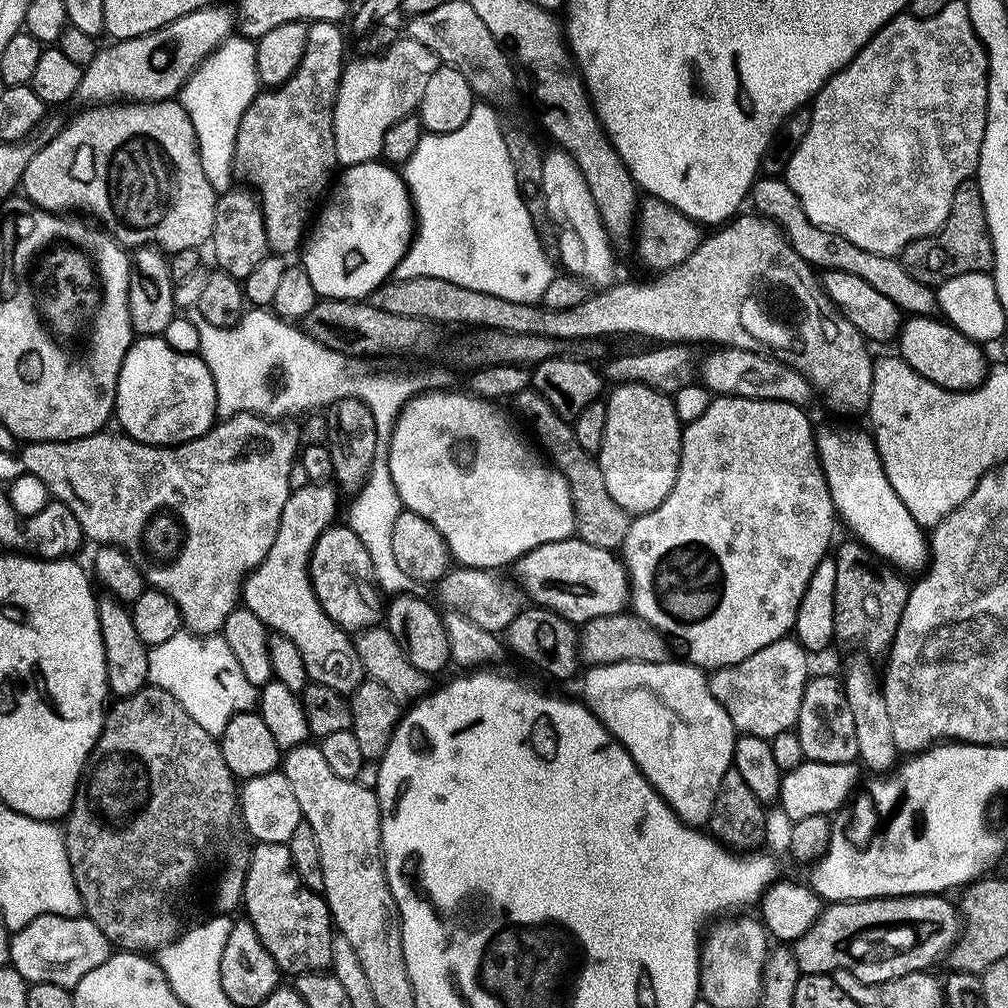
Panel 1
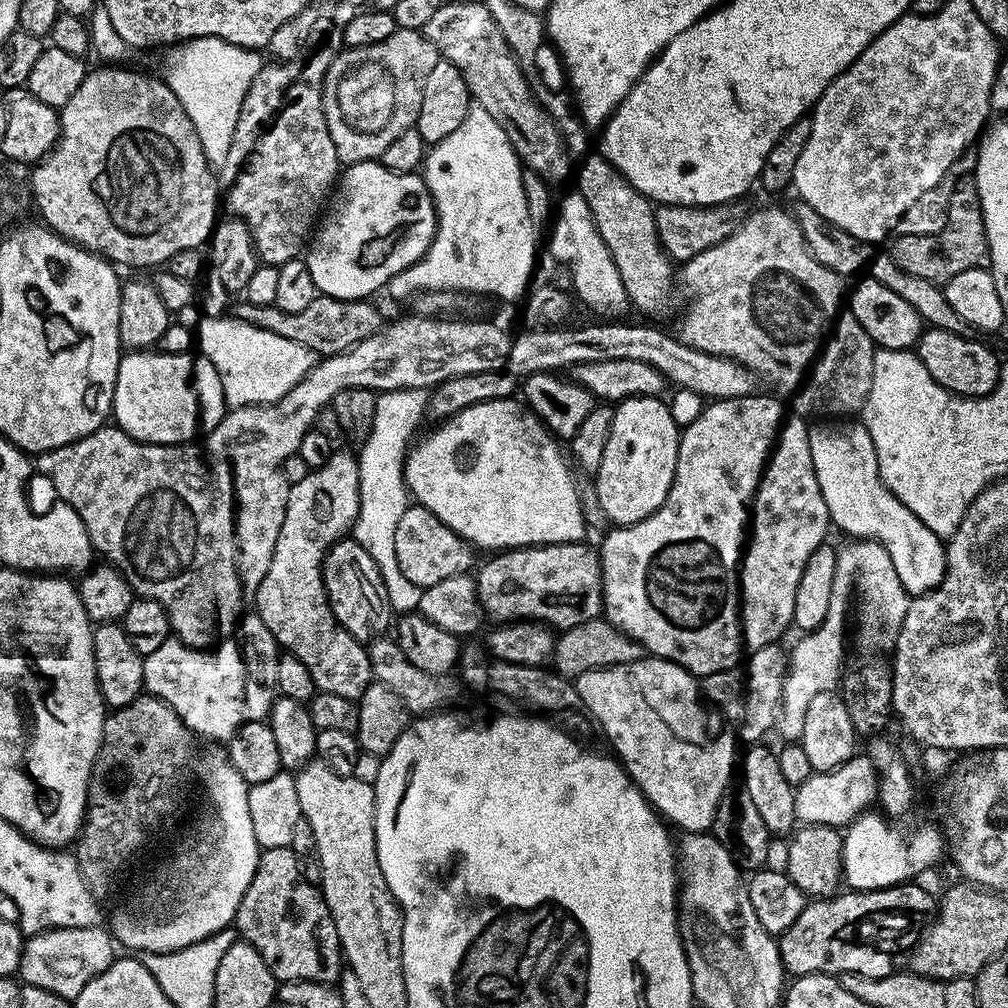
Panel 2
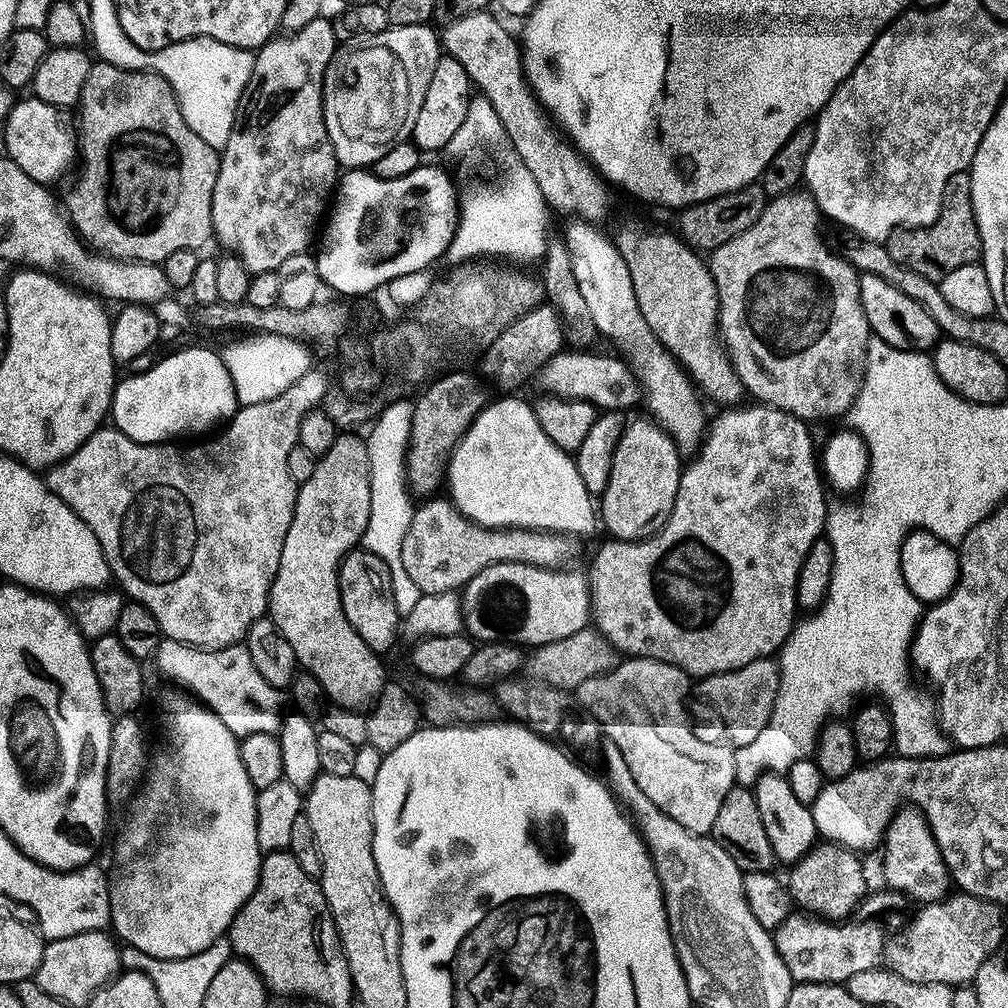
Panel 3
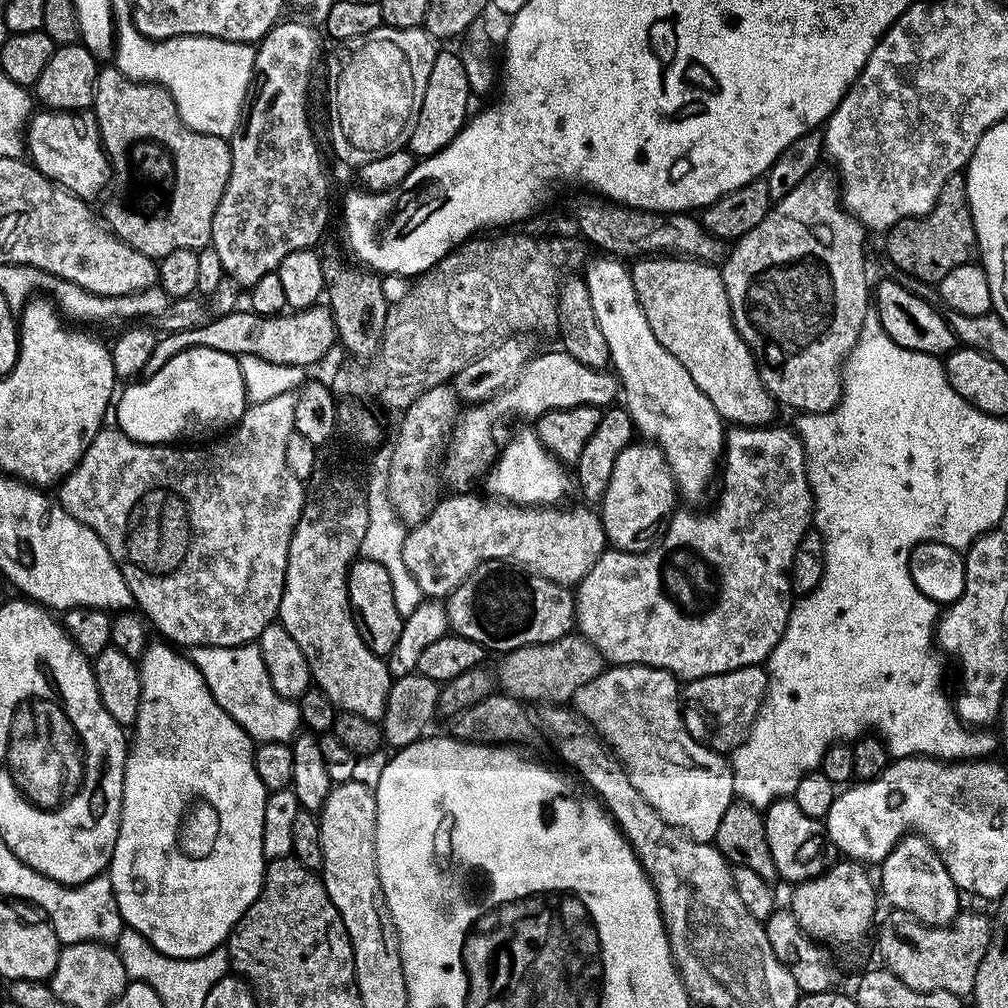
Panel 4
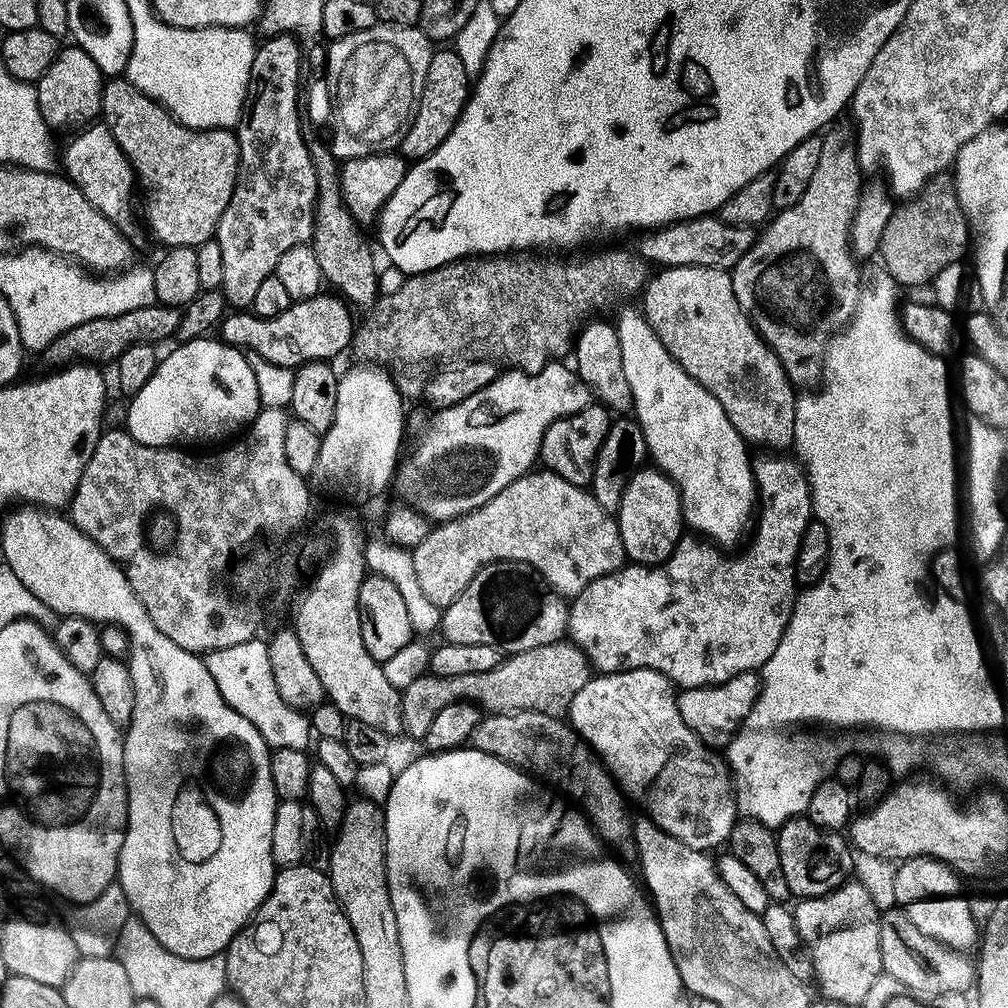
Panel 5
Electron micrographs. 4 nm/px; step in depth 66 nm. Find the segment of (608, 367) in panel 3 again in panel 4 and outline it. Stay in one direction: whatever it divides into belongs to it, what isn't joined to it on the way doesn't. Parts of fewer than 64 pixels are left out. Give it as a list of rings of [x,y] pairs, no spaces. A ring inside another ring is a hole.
[[[555,350],[533,356],[530,363],[524,367],[522,374],[505,392],[499,392],[488,400],[481,400],[465,407],[455,421],[452,433],[447,440],[446,451],[442,456],[442,476],[456,494],[464,494],[476,479],[487,477],[497,455],[496,427],[511,416],[521,416],[529,422],[535,421],[542,414],[577,408],[592,404],[604,410],[617,403],[622,389],[619,380],[611,371],[603,368],[591,368],[569,352]]]

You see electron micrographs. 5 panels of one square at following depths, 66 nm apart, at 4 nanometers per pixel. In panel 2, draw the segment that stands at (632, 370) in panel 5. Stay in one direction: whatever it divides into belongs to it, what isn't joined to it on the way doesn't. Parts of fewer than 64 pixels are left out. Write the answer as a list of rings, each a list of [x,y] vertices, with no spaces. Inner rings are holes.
[[[572,190],[569,196],[558,200],[554,212],[554,223],[550,228],[550,245],[552,252],[568,267],[572,275],[572,284],[576,287],[575,295],[588,308],[596,312],[620,312],[629,307],[628,295],[622,286],[622,278],[618,278],[618,266],[614,266],[614,258],[610,250],[606,250],[606,242],[596,229],[592,211],[588,208],[586,198],[582,198],[579,190]]]

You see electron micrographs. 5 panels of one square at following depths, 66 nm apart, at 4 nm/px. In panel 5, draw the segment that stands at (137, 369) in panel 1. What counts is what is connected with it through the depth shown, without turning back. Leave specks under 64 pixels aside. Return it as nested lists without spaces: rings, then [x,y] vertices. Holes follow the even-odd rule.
[[[220,338],[212,339],[177,343],[177,348],[157,363],[150,382],[131,397],[126,430],[135,440],[166,448],[184,442],[180,440],[216,440],[251,424],[262,407],[254,370],[241,349]]]

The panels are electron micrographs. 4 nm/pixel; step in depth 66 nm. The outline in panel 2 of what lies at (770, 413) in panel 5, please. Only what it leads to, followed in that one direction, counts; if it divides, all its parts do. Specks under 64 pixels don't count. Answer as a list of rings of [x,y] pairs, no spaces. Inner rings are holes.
[[[599,154],[586,157],[581,164],[579,161],[574,172],[574,180],[575,176],[575,187],[582,194],[582,198],[586,198],[598,234],[602,242],[606,242],[606,250],[610,250],[614,258],[614,266],[618,266],[618,278],[622,278],[622,286],[628,295],[629,305],[633,309],[636,307],[638,311],[645,312],[648,315],[645,317],[652,318],[655,312],[660,312],[667,306],[668,299],[672,296],[672,280],[674,284],[674,272],[672,276],[674,261],[664,251],[660,244],[659,234],[656,233],[653,201],[643,196],[605,156]]]

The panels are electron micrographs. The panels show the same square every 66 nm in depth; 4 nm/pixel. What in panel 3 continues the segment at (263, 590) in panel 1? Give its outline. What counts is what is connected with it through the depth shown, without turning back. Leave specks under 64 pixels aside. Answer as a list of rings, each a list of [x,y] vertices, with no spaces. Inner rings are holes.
[[[352,434],[337,435],[334,446],[330,446],[330,450],[326,450],[324,456],[317,459],[314,466],[314,474],[310,474],[310,478],[306,478],[306,482],[299,485],[296,490],[296,501],[294,502],[294,518],[290,522],[290,530],[286,530],[286,538],[282,542],[282,558],[278,562],[278,570],[276,571],[276,581],[272,584],[272,589],[268,592],[268,610],[267,615],[274,622],[274,626],[278,626],[278,630],[286,642],[290,642],[290,646],[296,655],[296,663],[305,672],[309,672],[313,678],[322,686],[322,690],[326,693],[327,699],[332,702],[339,702],[344,706],[359,705],[359,700],[375,701],[380,691],[385,686],[386,677],[380,671],[383,670],[383,659],[378,658],[377,652],[370,650],[370,646],[366,646],[366,642],[362,642],[362,638],[358,638],[358,630],[354,630],[354,626],[350,626],[350,622],[346,618],[346,614],[342,610],[340,602],[340,587],[338,586],[338,574],[340,573],[340,563],[344,561],[344,555],[353,551],[361,543],[367,522],[370,519],[370,466],[367,462],[367,446],[363,439],[360,440],[356,436],[348,436]]]

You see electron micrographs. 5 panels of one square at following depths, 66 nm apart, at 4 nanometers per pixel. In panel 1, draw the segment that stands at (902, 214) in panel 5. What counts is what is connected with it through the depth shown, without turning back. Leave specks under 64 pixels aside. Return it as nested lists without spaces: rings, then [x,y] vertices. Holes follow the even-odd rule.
[[[966,179],[958,186],[949,217],[938,232],[932,236],[919,237],[906,245],[902,263],[910,275],[918,278],[918,282],[933,286],[944,284],[958,274],[993,271],[996,259],[992,235],[986,222],[986,206],[982,206],[980,186],[975,179]]]

